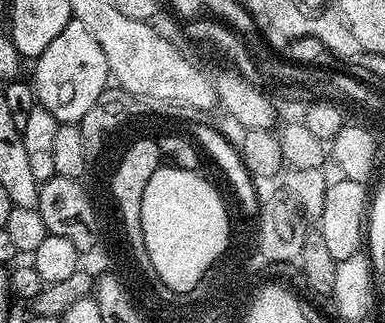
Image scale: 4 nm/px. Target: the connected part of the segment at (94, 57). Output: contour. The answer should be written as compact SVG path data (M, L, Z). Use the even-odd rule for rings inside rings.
M75 18L61 29L61 34L34 60L35 98L38 106L49 109L58 123L80 124L85 113L89 112L103 90L109 86L109 72L105 61L105 52L97 45L93 33L81 21Z

